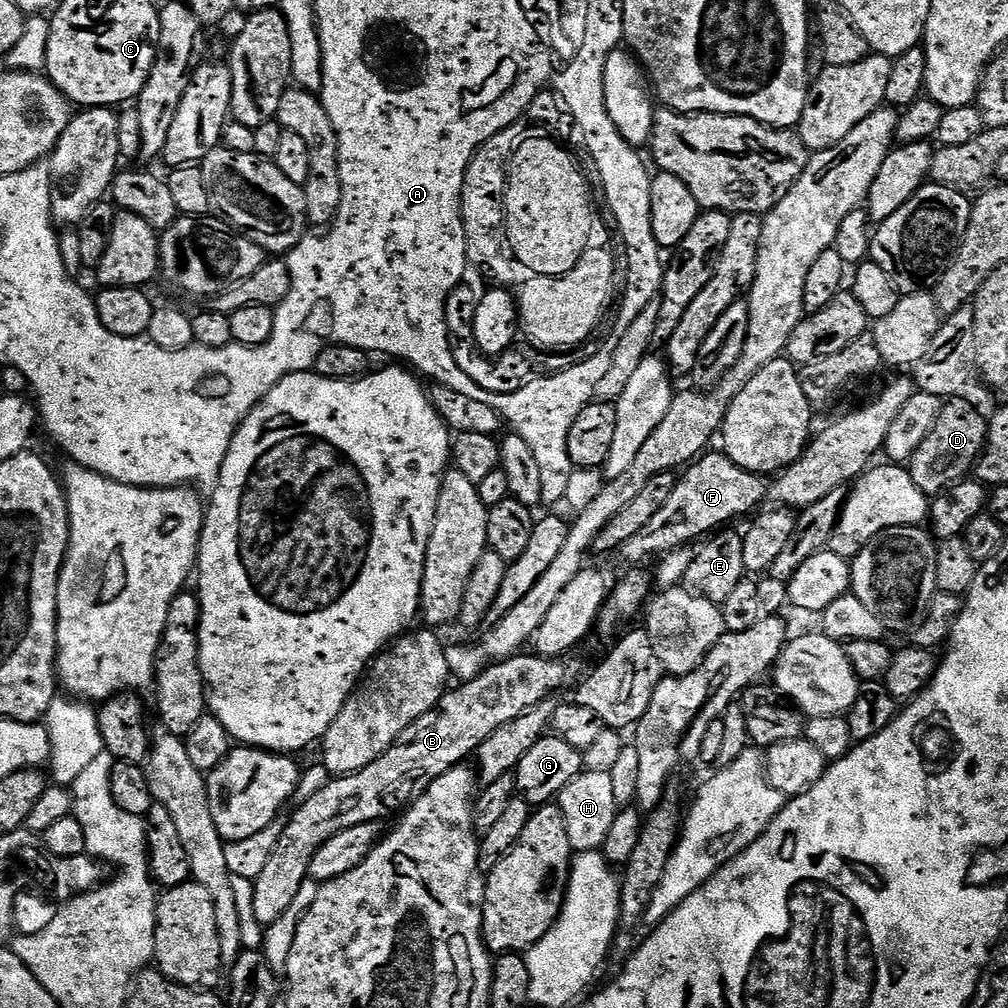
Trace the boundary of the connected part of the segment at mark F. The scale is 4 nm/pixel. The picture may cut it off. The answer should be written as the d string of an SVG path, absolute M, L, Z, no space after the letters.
M719 451L711 452L701 455L683 469L674 486L674 494L670 494L666 506L662 506L662 510L658 510L658 514L650 518L650 526L646 530L638 530L638 534L634 534L630 542L620 547L619 559L624 559L628 566L643 565L640 564L643 560L648 560L651 556L660 558L665 552L691 545L691 540L699 541L731 525L728 524L731 520L736 520L747 512L755 513L761 507L759 504L765 503L769 485L766 482L764 484L763 475L742 470L742 466Z

